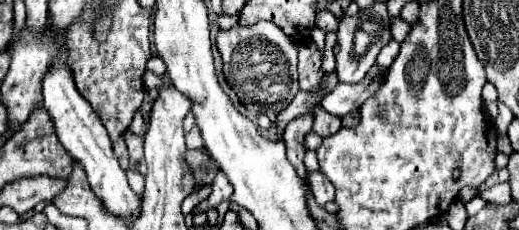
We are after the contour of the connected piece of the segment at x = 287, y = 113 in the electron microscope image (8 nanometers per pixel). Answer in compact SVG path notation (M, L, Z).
M303 90L297 92L297 96L291 100L291 104L289 104L283 112L277 114L275 132L281 136L283 130L285 130L285 126L287 126L293 118L297 118L297 114L305 114L305 110L309 110L309 106L317 106L319 100L321 100L321 92L317 92L317 94L305 94Z

